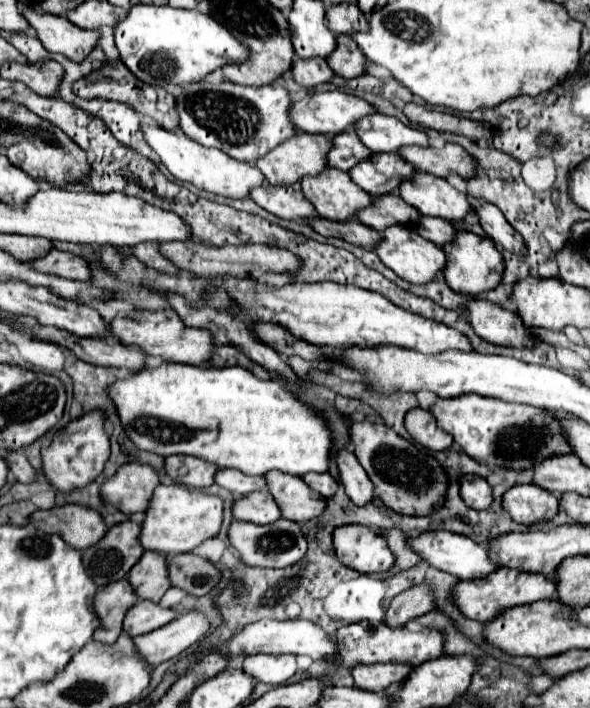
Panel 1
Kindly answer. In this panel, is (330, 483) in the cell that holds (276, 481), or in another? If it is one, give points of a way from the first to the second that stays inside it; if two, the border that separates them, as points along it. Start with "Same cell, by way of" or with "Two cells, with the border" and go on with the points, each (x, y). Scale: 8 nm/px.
Two cells, with the border (301, 477), (313, 491), (320, 493), (320, 496), (326, 498)

